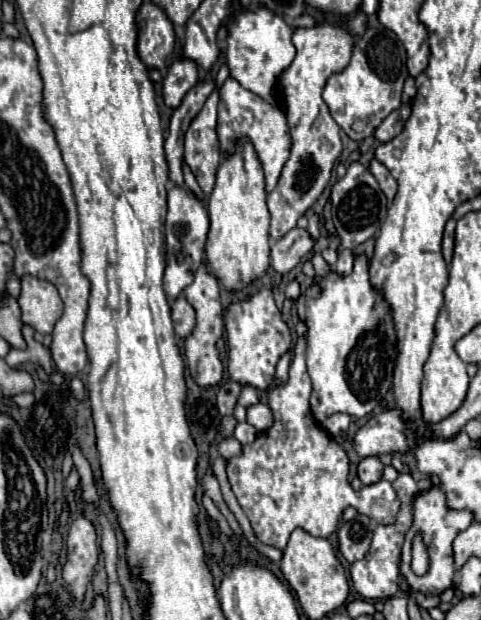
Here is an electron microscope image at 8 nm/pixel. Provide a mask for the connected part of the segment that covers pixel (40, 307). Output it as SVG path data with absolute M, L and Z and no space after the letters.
M22 275L20 279L18 305L22 311L22 321L36 329L38 333L52 333L54 323L62 315L62 299L58 289L44 279Z

